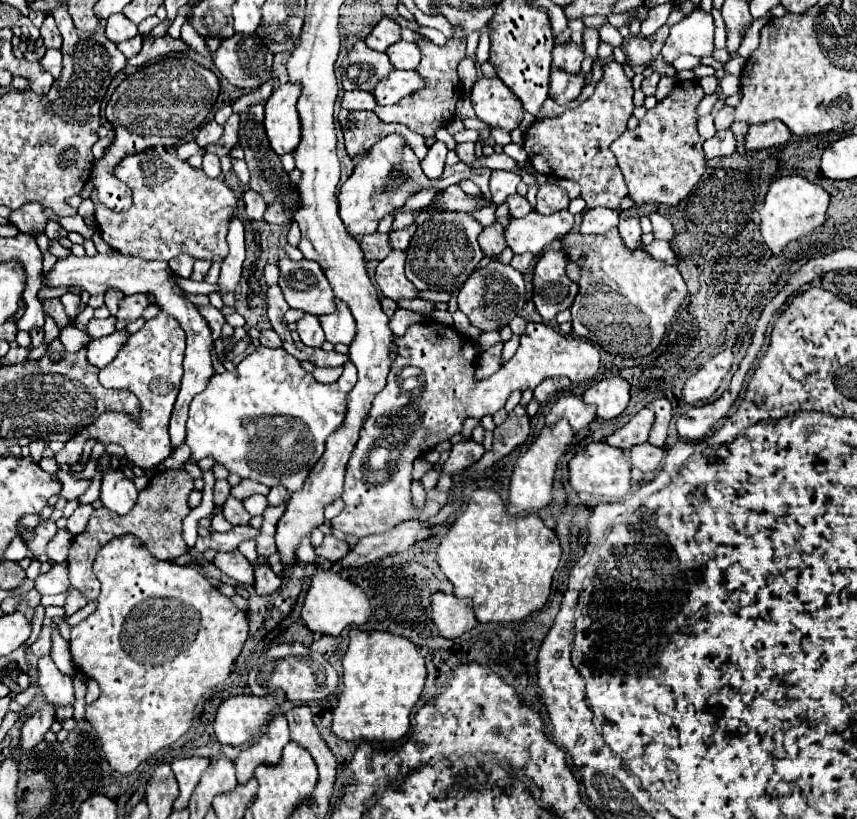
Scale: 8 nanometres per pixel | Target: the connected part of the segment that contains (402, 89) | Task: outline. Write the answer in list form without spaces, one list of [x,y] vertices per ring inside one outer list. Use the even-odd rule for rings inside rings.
[[[395,70],[389,72],[387,78],[377,82],[371,94],[379,106],[387,106],[399,102],[403,96],[409,96],[411,92],[415,92],[415,88],[423,88],[423,80],[419,80],[413,70]]]

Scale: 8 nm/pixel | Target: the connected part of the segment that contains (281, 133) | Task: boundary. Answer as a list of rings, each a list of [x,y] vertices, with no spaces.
[[[283,84],[273,90],[271,98],[265,104],[265,132],[269,138],[269,146],[275,154],[283,156],[295,150],[299,144],[299,114],[297,114],[297,98],[299,86]]]

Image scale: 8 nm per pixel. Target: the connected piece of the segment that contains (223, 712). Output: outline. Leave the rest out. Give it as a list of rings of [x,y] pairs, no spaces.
[[[239,694],[223,700],[215,714],[215,736],[221,744],[241,746],[261,732],[267,724],[269,714],[285,702],[283,694],[267,694],[267,696],[253,696],[253,694]]]

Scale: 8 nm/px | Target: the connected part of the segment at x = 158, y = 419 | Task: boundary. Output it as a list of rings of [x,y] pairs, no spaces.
[[[157,314],[153,320],[147,320],[139,332],[129,334],[115,360],[105,368],[101,368],[98,380],[105,388],[127,389],[135,393],[141,404],[141,418],[127,420],[127,416],[123,416],[121,412],[103,412],[93,424],[77,432],[65,444],[65,448],[55,454],[55,460],[59,464],[75,464],[89,438],[97,438],[103,444],[115,442],[123,446],[127,460],[143,470],[157,468],[165,458],[169,458],[173,446],[169,442],[167,426],[181,386],[183,352],[185,352],[185,330],[169,314]]]

